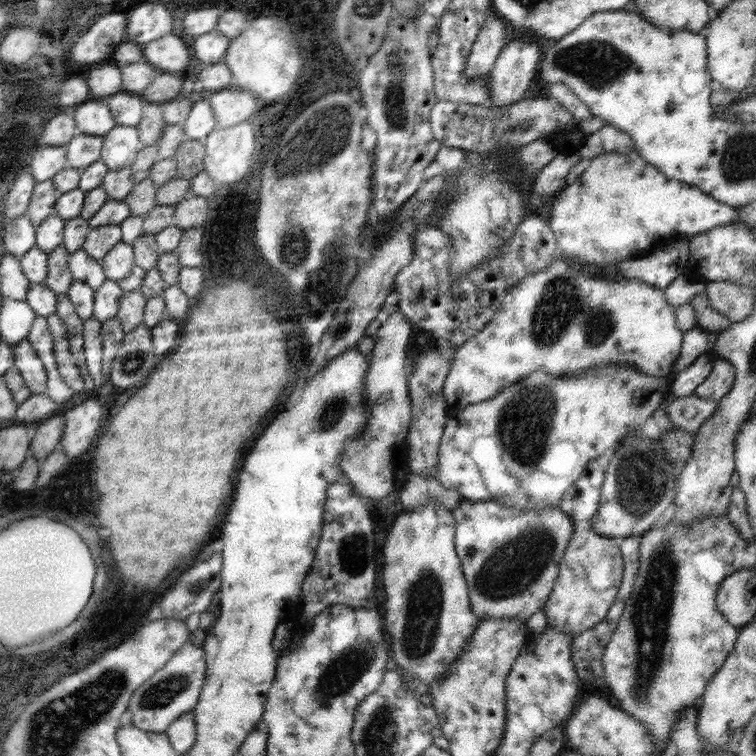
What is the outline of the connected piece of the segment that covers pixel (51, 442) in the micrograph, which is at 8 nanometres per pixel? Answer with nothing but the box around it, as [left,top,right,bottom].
[30,416,65,460]

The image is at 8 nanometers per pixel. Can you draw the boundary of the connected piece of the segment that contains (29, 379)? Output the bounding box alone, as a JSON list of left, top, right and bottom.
[13,339,47,394]

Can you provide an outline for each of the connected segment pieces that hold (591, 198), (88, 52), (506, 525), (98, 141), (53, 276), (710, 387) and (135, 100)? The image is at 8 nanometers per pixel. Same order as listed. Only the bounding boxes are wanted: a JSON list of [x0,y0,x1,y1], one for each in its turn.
[[549,150,744,269],[72,12,127,64],[451,498,575,622],[66,134,104,169],[45,244,74,295],[695,358,734,402],[108,91,146,127]]

